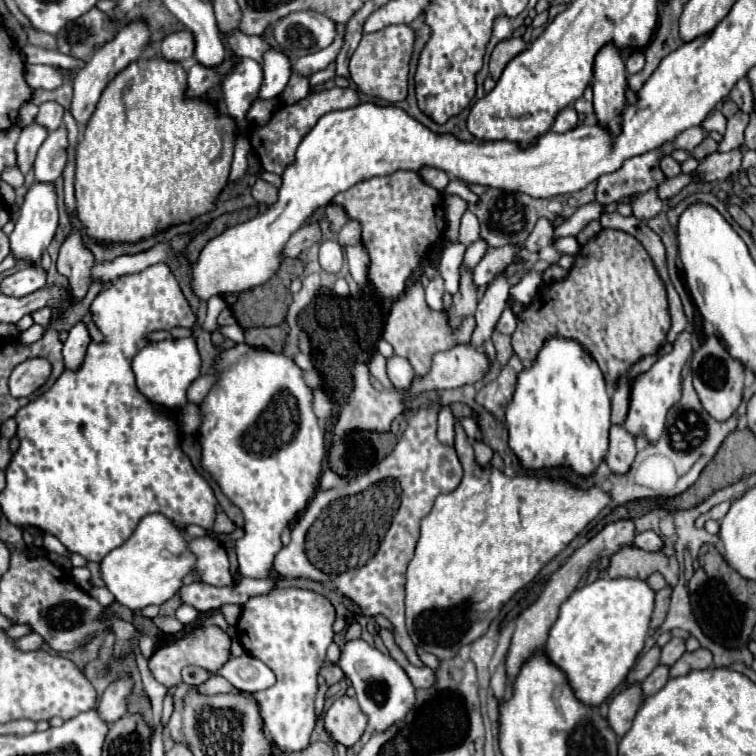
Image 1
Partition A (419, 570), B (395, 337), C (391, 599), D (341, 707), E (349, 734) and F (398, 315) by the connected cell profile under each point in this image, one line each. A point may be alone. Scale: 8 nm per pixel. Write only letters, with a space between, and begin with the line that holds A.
A
B F
C
D E

